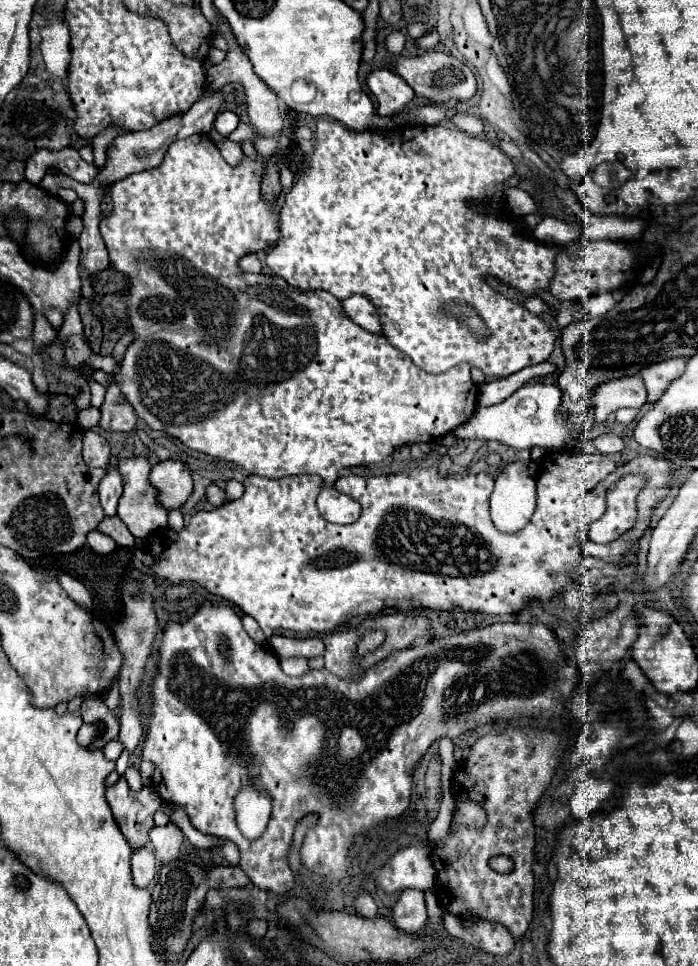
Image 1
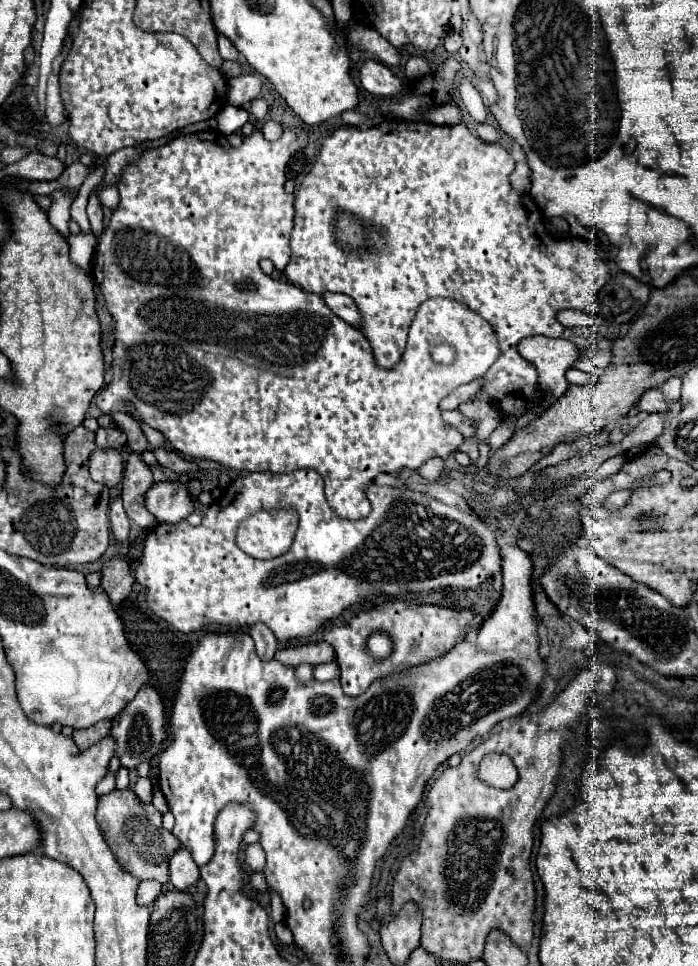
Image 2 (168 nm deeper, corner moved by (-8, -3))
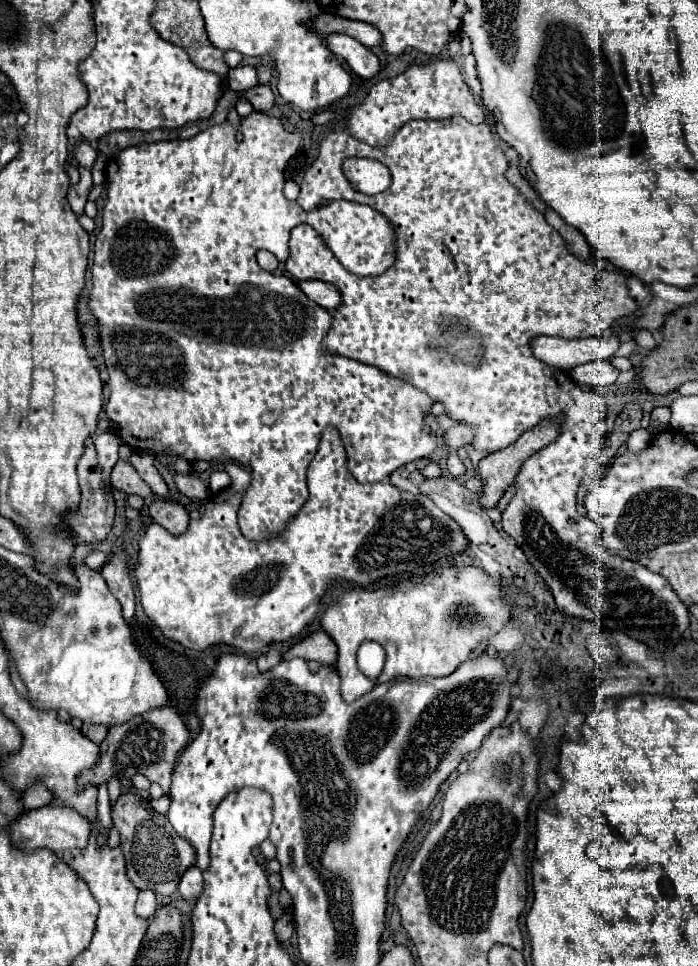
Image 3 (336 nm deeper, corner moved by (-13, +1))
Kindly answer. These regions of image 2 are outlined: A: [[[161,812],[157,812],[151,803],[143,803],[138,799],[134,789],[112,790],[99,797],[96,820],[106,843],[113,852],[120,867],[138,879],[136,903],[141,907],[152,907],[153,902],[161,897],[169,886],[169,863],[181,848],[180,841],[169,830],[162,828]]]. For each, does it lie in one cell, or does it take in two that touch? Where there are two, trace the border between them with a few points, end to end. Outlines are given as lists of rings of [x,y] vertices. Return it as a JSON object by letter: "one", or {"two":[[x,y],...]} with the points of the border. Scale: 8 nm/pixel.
{"A":{"two":[[139,881],[153,879],[165,888]]}}

